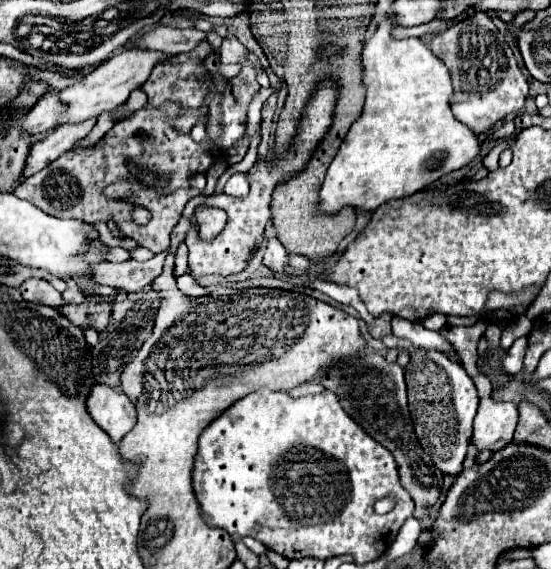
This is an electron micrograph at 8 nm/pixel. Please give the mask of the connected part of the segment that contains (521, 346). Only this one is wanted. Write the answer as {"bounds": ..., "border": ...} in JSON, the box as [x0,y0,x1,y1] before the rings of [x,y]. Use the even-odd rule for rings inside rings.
{"bounds":[499,336,527,376],"border":[[[523,336],[523,338],[517,338],[517,340],[513,342],[513,346],[503,354],[503,360],[501,360],[501,368],[499,368],[499,372],[509,374],[509,376],[521,372],[525,352],[527,352],[527,338]]]}

